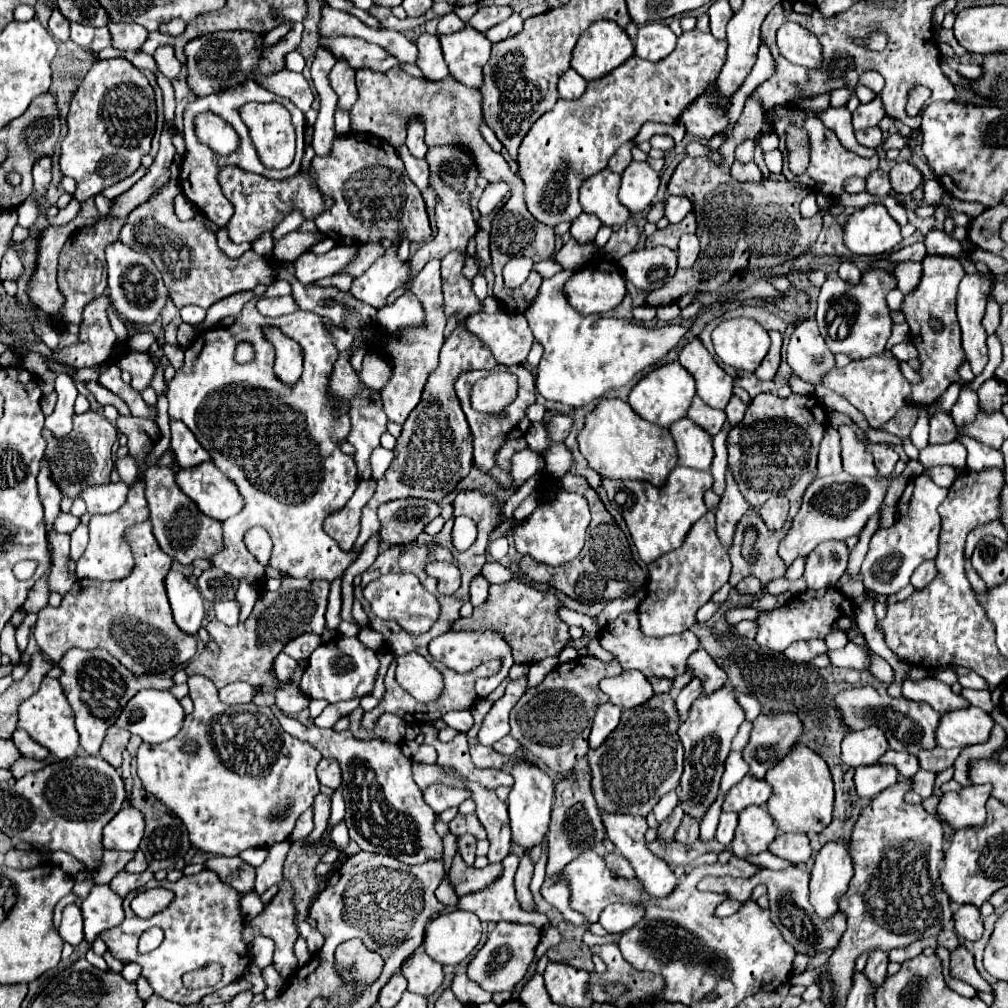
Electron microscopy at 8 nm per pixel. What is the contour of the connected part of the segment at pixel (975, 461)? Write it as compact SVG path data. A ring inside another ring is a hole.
M957 435L958 441L963 441L967 447L966 466L969 471L983 471L983 469L1005 469L1005 461L1001 457L999 449L991 449L989 445L979 443L977 439L968 436Z

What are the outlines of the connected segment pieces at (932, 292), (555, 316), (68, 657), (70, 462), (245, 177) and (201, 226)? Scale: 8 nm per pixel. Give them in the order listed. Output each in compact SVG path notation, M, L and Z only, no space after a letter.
M925 257L923 259L923 279L915 293L905 297L903 303L903 315L907 317L907 323L911 327L909 339L919 351L919 375L921 383L913 385L911 399L915 405L931 405L935 399L939 399L951 383L963 385L963 379L959 377L957 369L965 361L965 351L961 349L961 327L957 325L955 315L955 297L957 297L957 285L963 279L965 271L955 259L947 257Z
M563 269L561 273L543 279L539 295L525 317L535 339L545 347L537 365L539 395L569 407L585 407L609 391L621 389L639 371L661 361L681 341L687 327L667 325L661 329L645 329L615 317L581 315L563 295L563 285L575 271L577 269Z
M69 649L65 653L65 657L61 657L57 667L63 671L63 675L59 677L59 683L65 689L65 697L77 717L77 731L81 737L81 747L89 755L99 753L99 747L101 747L107 727L117 721L117 715L121 713L121 709L127 705L127 701L137 691L151 689L151 687L171 689L175 685L175 681L171 677L163 677L163 675L143 675L143 677L133 675L127 667L123 667L105 649L93 649L93 651Z
M95 411L75 415L75 427L69 437L55 439L51 433L45 433L45 439L47 439L45 455L49 457L53 479L61 487L63 495L77 499L85 485L109 483L109 473L113 469L111 447L117 441L117 429L103 415Z
M223 167L219 171L219 185L223 195L235 205L235 213L227 223L229 237L235 243L253 243L261 233L275 229L293 209L301 209L305 219L315 219L325 207L319 189L311 185L311 173L299 173L285 181L271 181L239 167Z
M169 181L157 197L133 209L127 223L121 229L119 241L147 253L163 275L165 287L171 293L171 301L177 309L185 305L199 305L209 309L219 299L225 299L239 291L255 289L257 285L271 285L275 281L275 259L265 259L253 249L245 251L239 259L229 259L217 245L215 231L205 225L201 215L189 221L179 221L173 213L173 195L179 193L179 183Z

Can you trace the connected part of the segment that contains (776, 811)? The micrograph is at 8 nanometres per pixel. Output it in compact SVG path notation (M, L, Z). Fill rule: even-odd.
M797 745L787 757L779 761L773 769L767 771L765 781L773 787L773 795L767 801L767 811L769 815L777 821L777 827L783 833L821 833L829 823L831 823L831 813L833 813L833 781L827 763L809 747Z

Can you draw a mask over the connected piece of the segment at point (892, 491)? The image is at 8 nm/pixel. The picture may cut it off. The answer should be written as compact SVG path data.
M899 476L893 479L888 488L885 496L885 501L883 501L883 503L888 506L896 506L907 486L907 483L907 479L905 479L903 476Z

